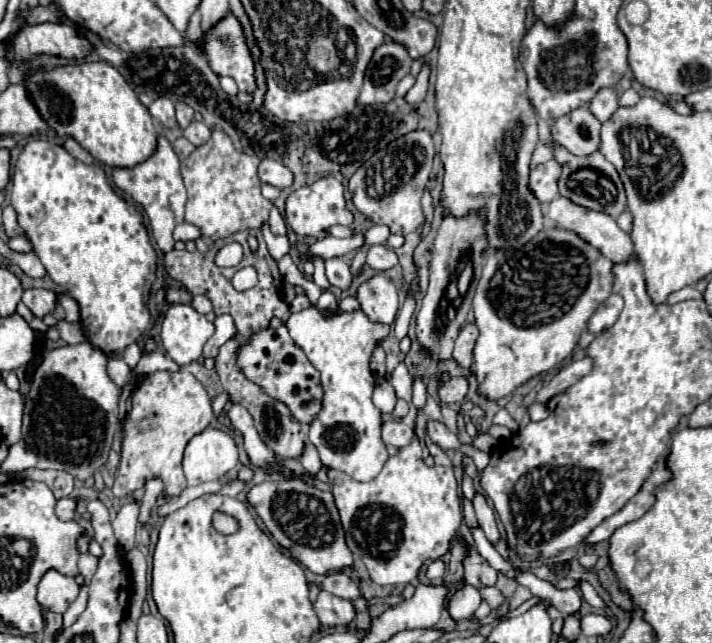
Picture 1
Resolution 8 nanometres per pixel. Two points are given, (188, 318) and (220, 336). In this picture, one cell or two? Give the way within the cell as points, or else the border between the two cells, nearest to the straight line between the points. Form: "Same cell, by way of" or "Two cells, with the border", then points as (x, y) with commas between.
Two cells, with the border (203, 358), (204, 345), (206, 345), (208, 339), (212, 337), (215, 331), (215, 325), (213, 324), (213, 322)

